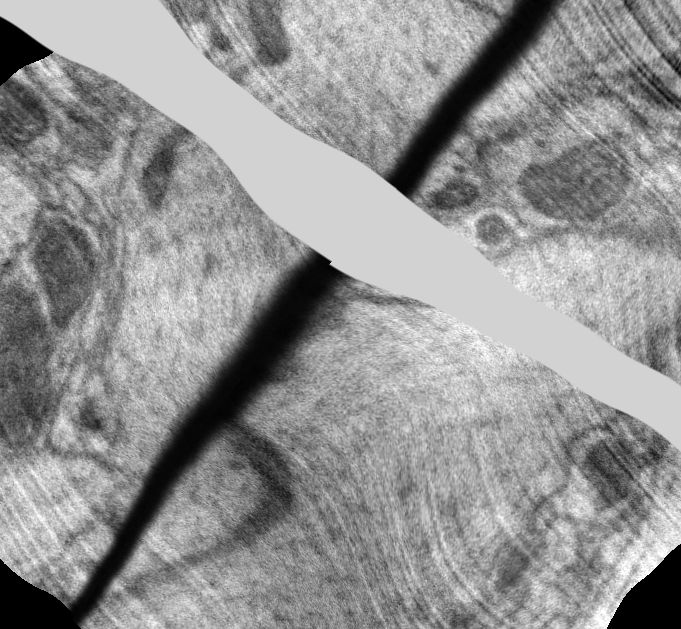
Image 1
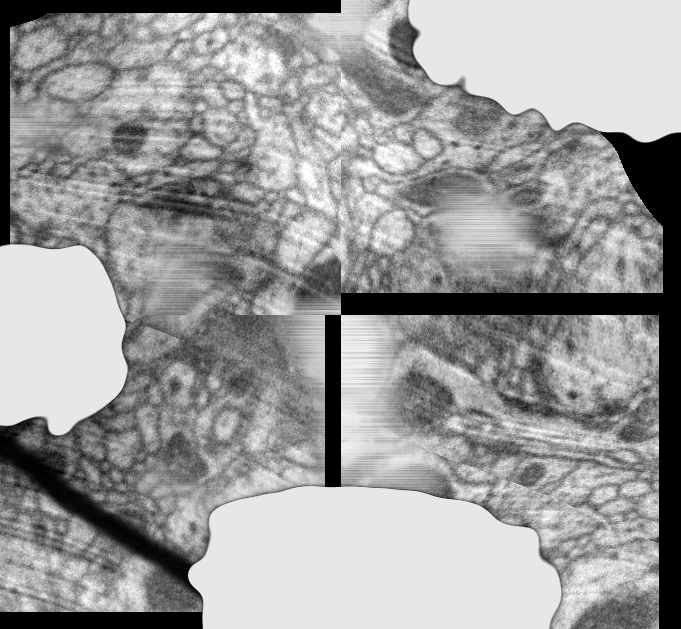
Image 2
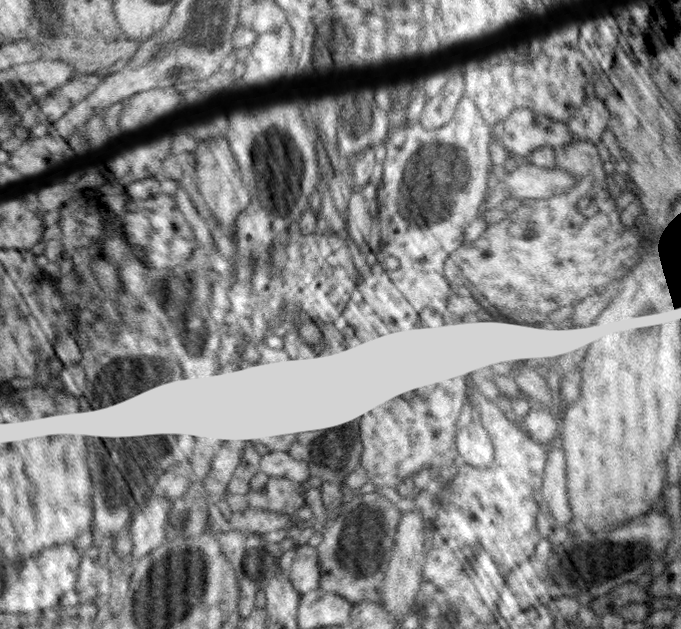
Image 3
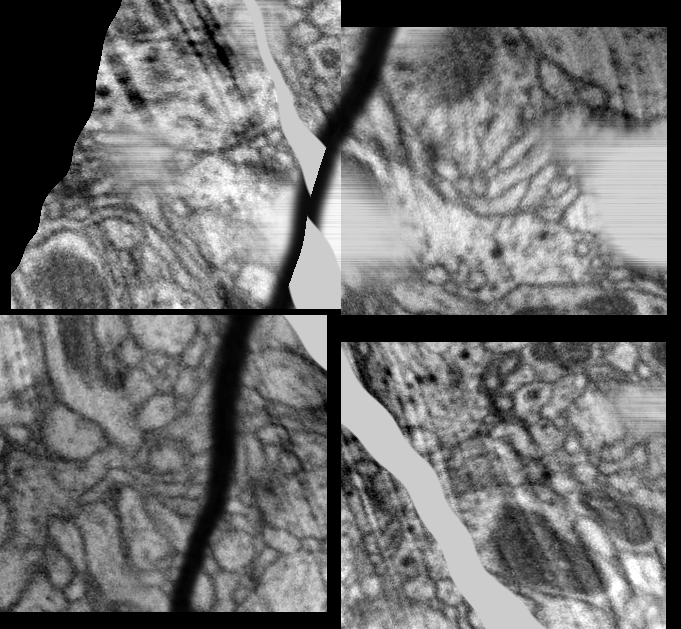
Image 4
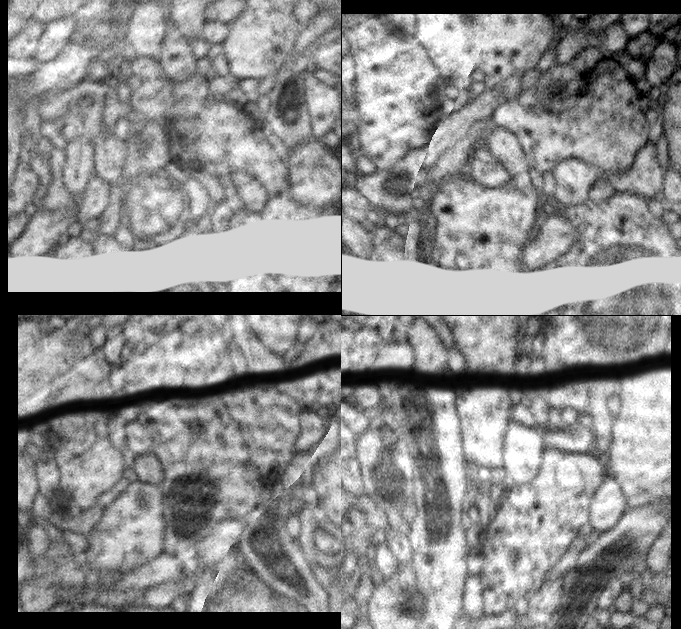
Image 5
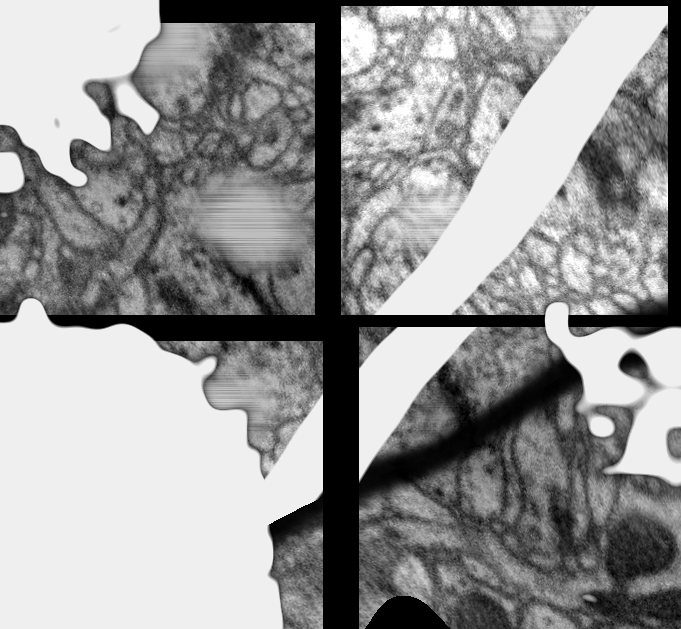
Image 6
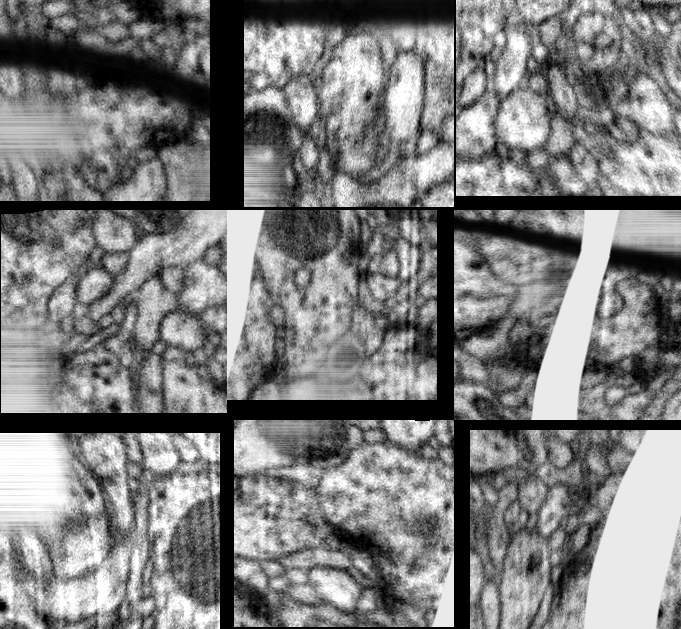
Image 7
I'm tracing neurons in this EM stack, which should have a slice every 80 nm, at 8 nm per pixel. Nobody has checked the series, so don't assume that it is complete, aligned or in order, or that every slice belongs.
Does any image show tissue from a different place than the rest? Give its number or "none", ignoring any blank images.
1

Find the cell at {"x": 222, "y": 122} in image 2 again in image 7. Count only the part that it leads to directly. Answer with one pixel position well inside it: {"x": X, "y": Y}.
{"x": 523, "y": 123}

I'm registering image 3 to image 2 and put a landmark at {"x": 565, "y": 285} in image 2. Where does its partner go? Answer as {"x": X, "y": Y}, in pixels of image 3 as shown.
{"x": 454, "y": 13}

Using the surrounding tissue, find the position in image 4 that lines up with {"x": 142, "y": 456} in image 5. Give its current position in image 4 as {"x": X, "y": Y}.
{"x": 432, "y": 593}

